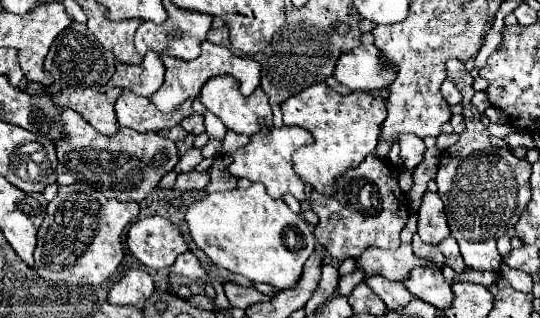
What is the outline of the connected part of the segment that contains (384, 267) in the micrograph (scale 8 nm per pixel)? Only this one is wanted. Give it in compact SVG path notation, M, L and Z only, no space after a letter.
M411 214L407 226L401 232L401 248L395 252L387 252L387 250L377 250L371 248L367 252L363 252L357 258L357 266L365 270L365 274L381 274L387 280L407 280L411 268L417 266L427 266L431 264L429 260L421 260L413 254L411 250L411 236L417 232L417 218Z

